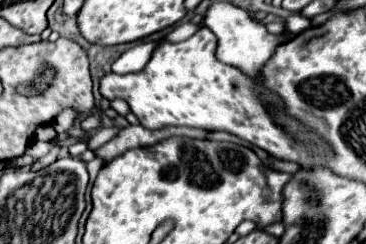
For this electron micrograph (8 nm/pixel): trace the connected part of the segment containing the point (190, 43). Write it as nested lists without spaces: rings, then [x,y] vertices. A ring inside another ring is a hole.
[[[199,27],[193,37],[181,43],[159,45],[153,53],[153,59],[138,73],[107,73],[100,81],[100,93],[109,101],[116,98],[125,100],[143,127],[163,129],[169,125],[185,125],[207,131],[227,131],[249,141],[251,145],[261,147],[275,159],[301,163],[321,161],[309,157],[305,147],[293,143],[271,117],[265,117],[261,101],[253,93],[253,81],[247,79],[239,69],[219,63],[215,59],[215,45],[215,35],[207,27]],[[245,117],[251,125],[245,125]]]

